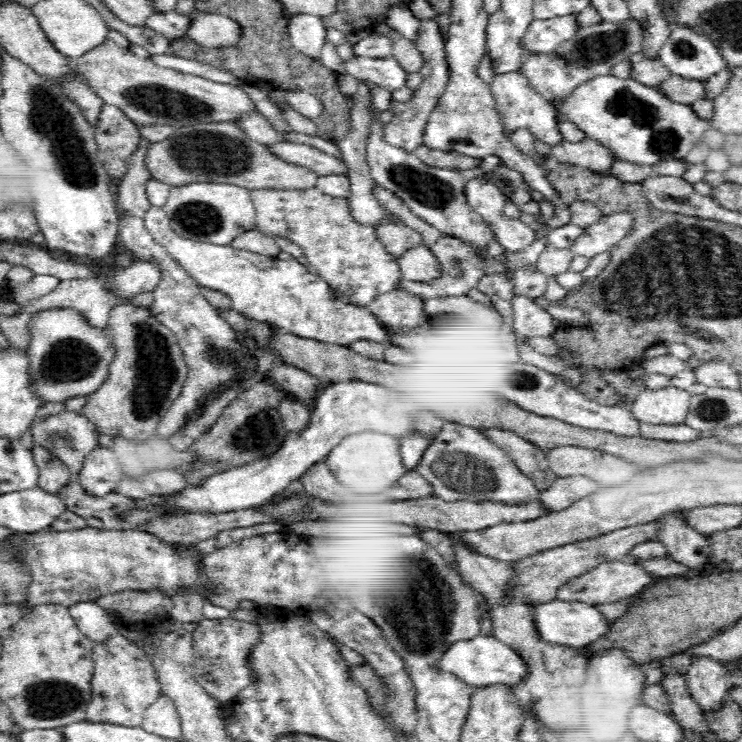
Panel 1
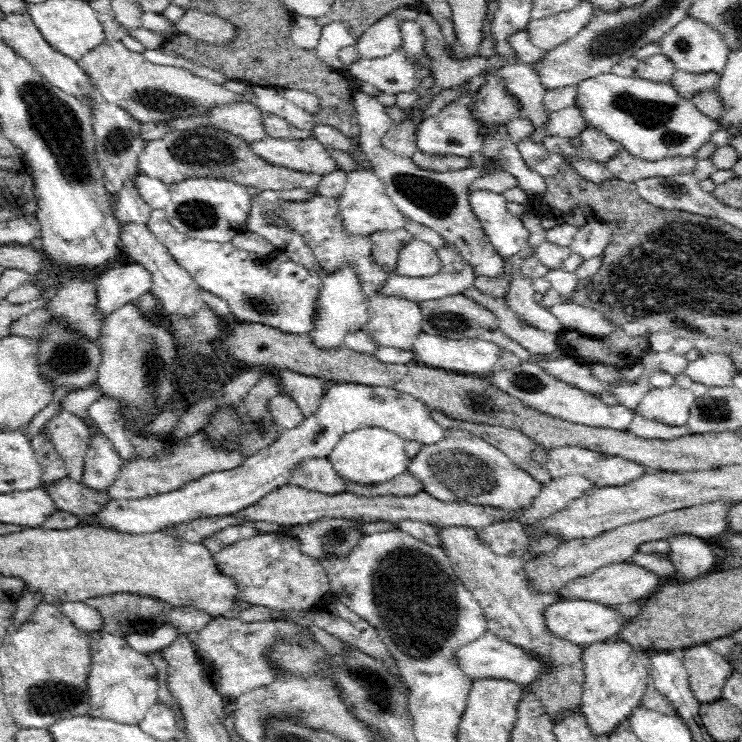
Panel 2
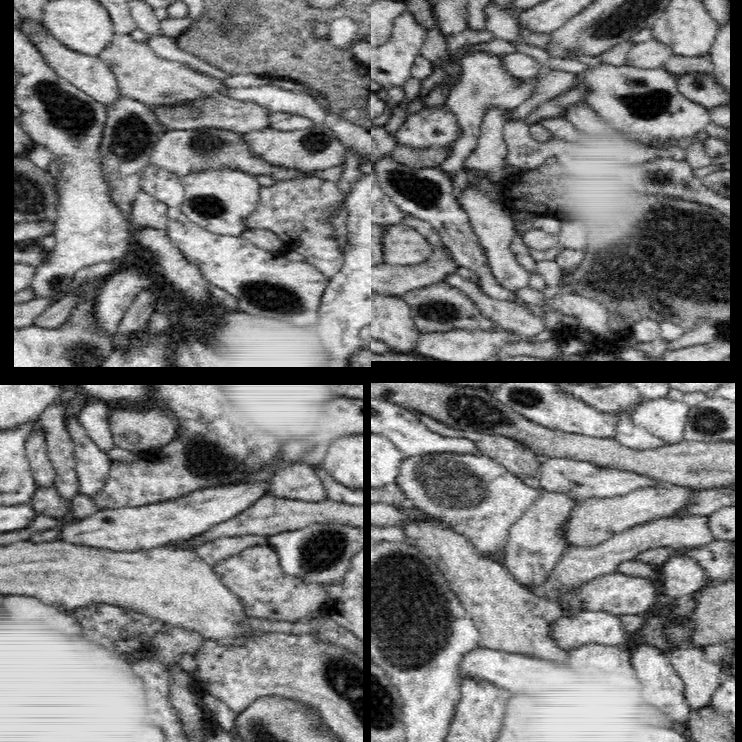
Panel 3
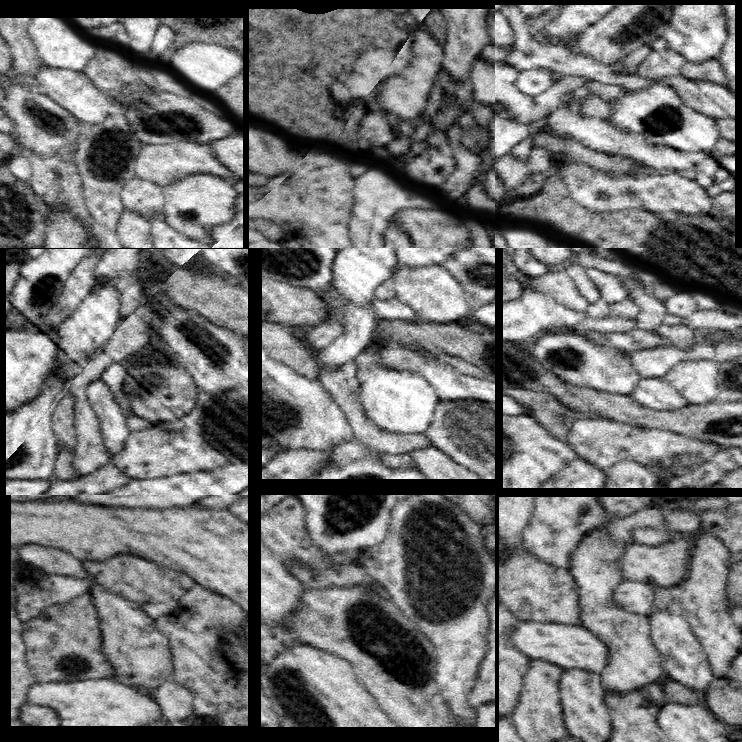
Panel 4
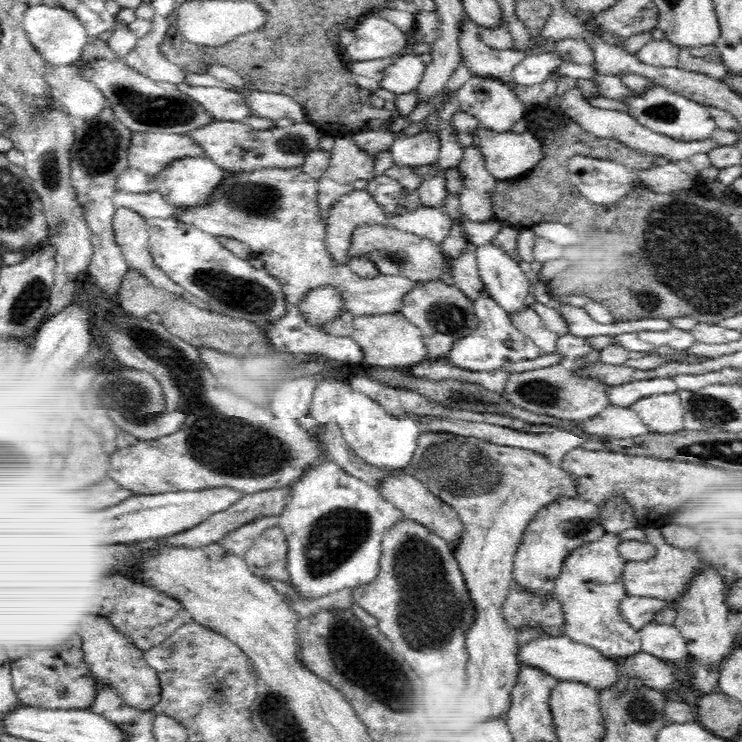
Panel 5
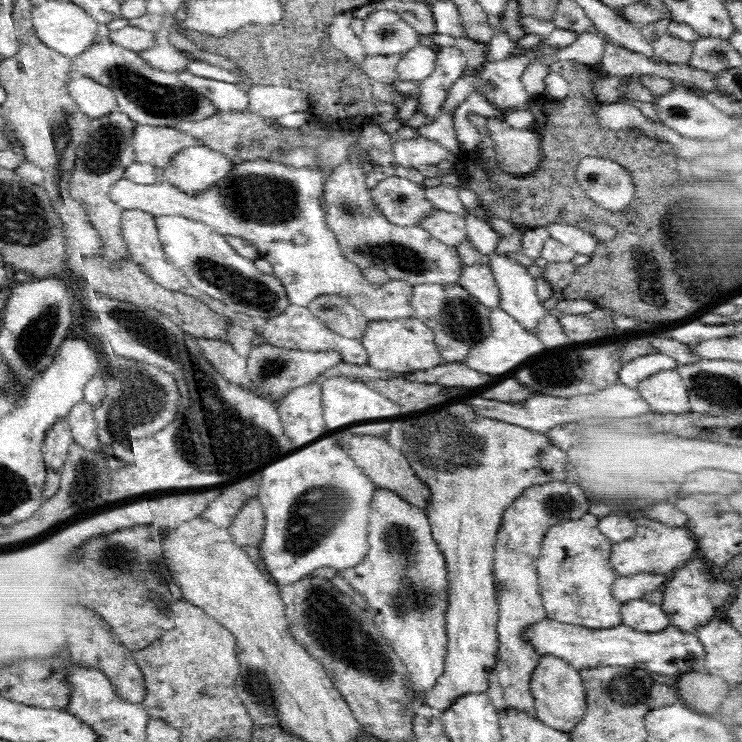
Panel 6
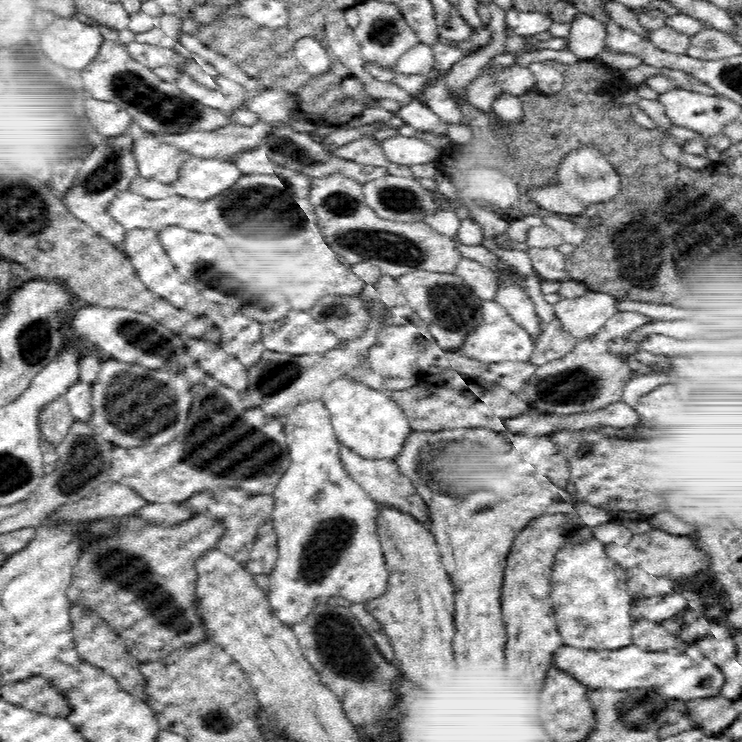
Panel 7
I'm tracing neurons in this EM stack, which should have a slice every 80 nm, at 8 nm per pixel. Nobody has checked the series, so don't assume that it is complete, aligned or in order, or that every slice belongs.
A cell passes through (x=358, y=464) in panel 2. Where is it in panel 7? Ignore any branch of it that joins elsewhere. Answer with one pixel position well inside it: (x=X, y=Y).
(x=366, y=421)

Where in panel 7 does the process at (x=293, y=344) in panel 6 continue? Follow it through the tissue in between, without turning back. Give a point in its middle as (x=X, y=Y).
(x=298, y=333)

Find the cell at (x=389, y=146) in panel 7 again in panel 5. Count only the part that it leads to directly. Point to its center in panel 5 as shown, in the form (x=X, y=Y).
(x=420, y=150)

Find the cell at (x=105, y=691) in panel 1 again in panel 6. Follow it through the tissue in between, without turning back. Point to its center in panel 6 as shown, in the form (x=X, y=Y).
(x=91, y=640)

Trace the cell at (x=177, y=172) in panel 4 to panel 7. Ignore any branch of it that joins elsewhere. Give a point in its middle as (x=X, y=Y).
(x=157, y=161)

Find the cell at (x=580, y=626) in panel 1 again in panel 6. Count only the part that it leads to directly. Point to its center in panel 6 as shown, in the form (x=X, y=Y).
(x=628, y=588)

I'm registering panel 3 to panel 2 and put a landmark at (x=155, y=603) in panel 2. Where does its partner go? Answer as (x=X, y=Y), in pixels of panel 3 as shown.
(x=147, y=616)

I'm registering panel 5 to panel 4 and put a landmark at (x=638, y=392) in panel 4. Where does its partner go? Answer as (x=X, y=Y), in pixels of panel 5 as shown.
(x=604, y=421)

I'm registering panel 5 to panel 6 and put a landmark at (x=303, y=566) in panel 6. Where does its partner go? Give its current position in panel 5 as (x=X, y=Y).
(x=321, y=590)

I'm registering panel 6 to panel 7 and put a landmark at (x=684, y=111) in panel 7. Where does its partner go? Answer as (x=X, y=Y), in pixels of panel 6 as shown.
(x=691, y=118)

